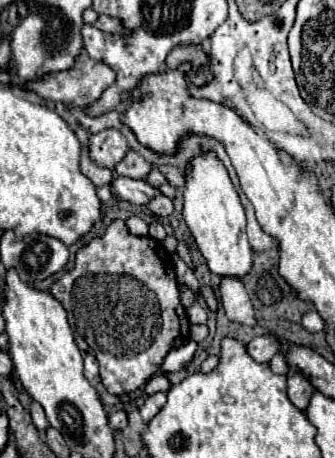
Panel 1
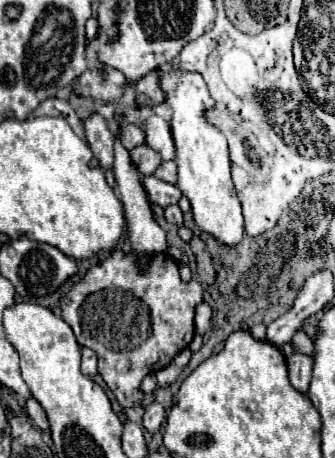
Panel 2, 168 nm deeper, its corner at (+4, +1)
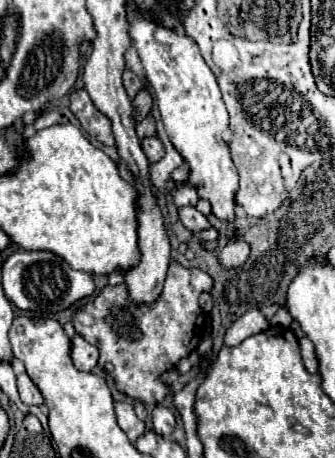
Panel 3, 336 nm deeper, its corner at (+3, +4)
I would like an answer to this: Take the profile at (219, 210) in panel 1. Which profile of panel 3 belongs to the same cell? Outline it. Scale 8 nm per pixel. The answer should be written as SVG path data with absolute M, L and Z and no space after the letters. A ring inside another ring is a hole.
M135 4L127 6L127 18L129 18L129 36L145 66L147 82L155 88L155 98L157 98L159 112L161 112L161 118L165 124L165 132L167 132L169 140L173 142L175 150L189 164L189 180L187 182L197 190L201 200L207 200L211 204L213 216L217 216L223 222L233 222L235 220L235 204L237 204L235 192L239 188L239 172L231 160L229 146L223 140L223 132L229 126L229 116L227 116L227 108L221 100L221 92L219 92L219 86L217 86L217 80L215 80L211 68L205 64L205 60L199 54L197 44L191 38L187 38L185 34L169 32L167 28L153 24L149 18L139 14Z

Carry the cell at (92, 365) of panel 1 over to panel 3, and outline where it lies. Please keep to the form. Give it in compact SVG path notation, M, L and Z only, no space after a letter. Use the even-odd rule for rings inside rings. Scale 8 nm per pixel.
M73 336L73 362L79 370L83 372L91 372L95 366L97 366L97 358L99 358L99 352L97 352L97 346L89 344L87 340L83 340L81 336Z

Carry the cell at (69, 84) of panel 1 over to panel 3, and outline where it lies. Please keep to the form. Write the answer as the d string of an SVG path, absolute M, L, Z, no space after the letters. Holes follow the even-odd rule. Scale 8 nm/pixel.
M125 70L125 72L123 72L123 86L125 86L125 90L127 90L127 96L129 96L129 98L135 98L135 94L143 88L143 82L141 82L131 70Z

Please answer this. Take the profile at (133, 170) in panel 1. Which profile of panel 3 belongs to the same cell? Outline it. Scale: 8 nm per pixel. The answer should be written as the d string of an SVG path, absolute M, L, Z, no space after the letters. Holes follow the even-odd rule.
M155 136L143 138L143 140L141 140L141 148L143 148L143 152L145 152L145 156L149 158L151 164L159 162L159 160L165 156L165 148L163 148L161 140L157 140Z

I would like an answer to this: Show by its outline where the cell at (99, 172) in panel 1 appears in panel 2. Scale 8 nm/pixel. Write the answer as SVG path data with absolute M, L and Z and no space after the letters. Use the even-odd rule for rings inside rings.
M92 113L88 119L84 119L84 131L86 131L88 145L94 153L92 165L98 165L102 169L110 169L112 161L114 161L114 157L112 157L114 137L112 137L112 131L110 131L106 119L98 113Z

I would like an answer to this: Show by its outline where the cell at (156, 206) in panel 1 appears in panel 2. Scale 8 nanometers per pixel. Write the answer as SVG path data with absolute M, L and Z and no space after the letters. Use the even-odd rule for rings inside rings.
M170 205L170 207L166 207L166 209L164 209L164 215L166 215L166 221L168 221L168 223L174 223L174 225L182 227L184 215L182 215L182 211L180 211L178 205Z

